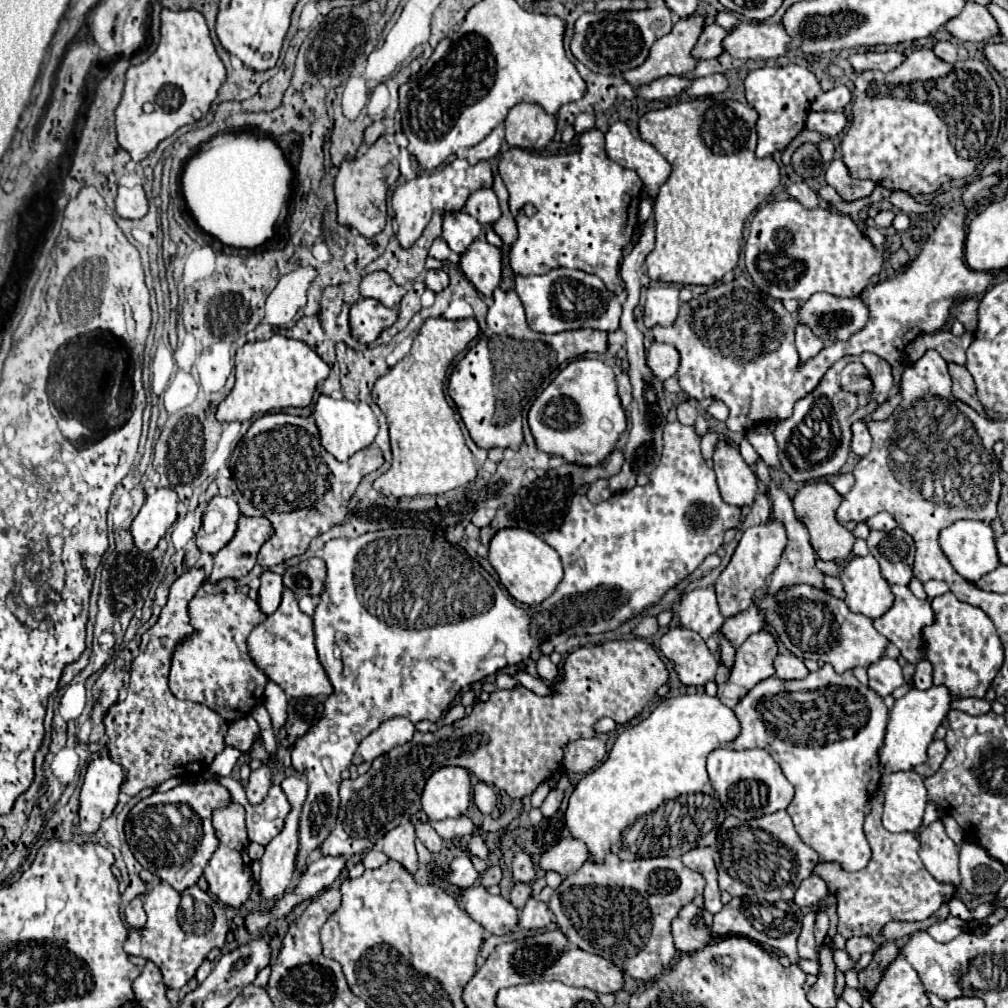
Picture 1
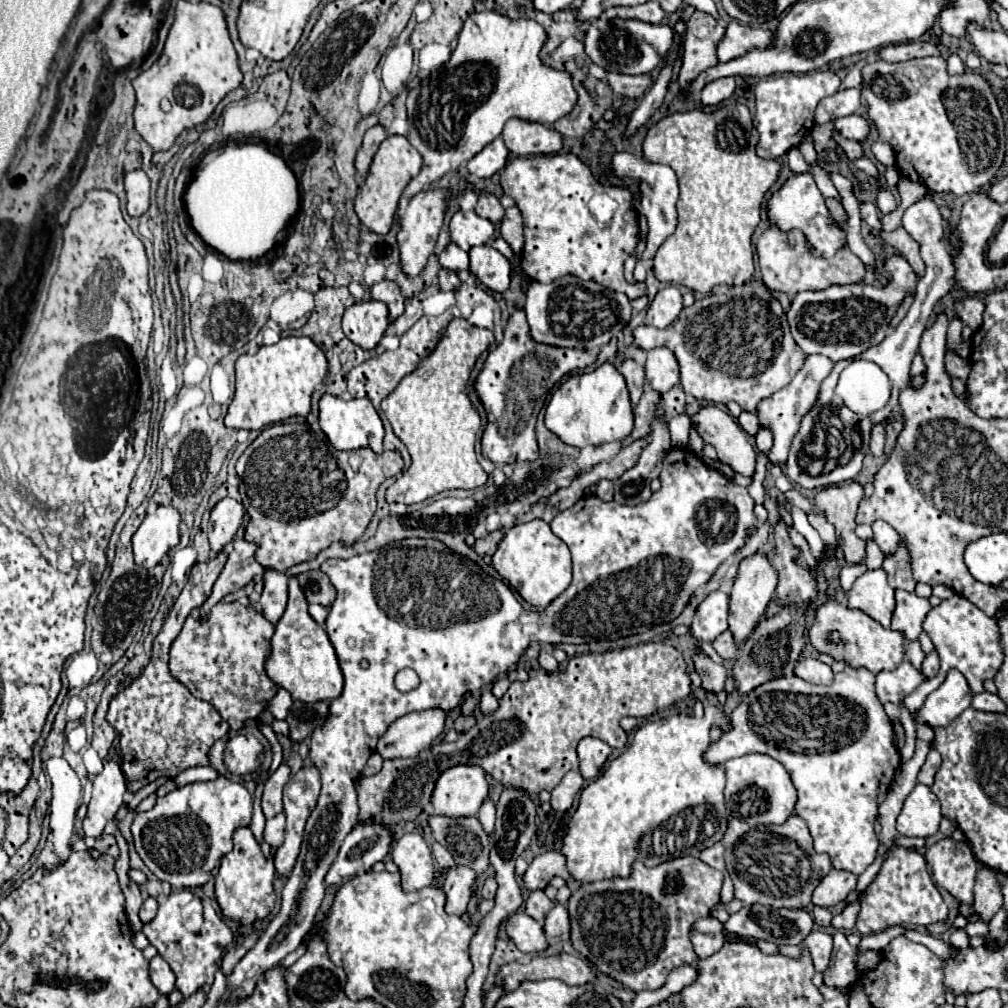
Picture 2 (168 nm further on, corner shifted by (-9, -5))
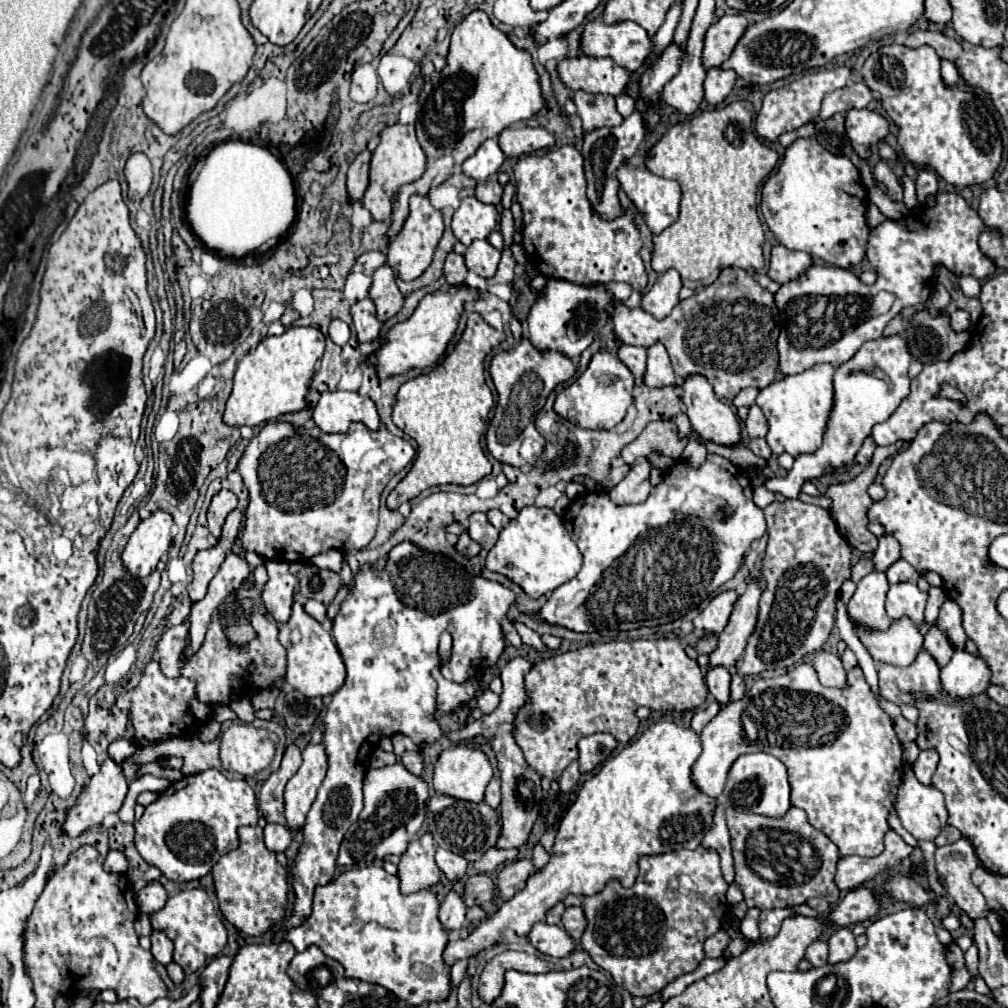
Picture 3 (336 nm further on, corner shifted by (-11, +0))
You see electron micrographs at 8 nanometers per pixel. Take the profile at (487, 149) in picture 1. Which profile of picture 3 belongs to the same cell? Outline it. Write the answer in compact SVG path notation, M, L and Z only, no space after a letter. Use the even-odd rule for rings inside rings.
M487 139L487 141L477 149L477 153L471 155L471 157L461 165L461 169L463 169L463 173L465 173L467 177L473 177L475 181L483 181L483 179L487 179L489 175L497 173L499 167L503 165L503 161L505 161L505 155L503 155L503 151L499 149L497 141L495 141L495 139Z

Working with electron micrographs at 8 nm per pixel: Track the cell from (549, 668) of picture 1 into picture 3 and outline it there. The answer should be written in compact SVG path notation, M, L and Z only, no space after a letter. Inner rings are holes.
M513 621L513 627L517 629L517 633L519 633L519 637L523 639L523 643L525 645L529 645L529 647L535 647L537 651L545 651L547 647L543 645L543 641L541 641L541 637L533 631L533 629L529 629L527 625L523 625L521 621Z

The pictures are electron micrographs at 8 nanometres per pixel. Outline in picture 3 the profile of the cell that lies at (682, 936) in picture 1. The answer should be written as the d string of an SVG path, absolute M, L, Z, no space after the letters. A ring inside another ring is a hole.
M721 929L721 931L717 931L713 937L709 937L707 939L707 943L705 943L705 955L707 957L721 957L723 955L723 951L727 949L727 945L729 945L729 935Z

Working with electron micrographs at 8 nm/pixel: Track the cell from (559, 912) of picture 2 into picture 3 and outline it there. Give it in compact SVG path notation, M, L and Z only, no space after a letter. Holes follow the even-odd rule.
M567 907L565 913L563 913L563 927L575 941L579 941L583 931L585 931L585 927L587 927L587 919L585 919L585 913L583 913L583 907Z

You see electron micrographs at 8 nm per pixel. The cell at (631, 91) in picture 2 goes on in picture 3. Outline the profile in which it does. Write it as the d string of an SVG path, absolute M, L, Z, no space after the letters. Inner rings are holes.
M567 57L557 65L559 79L565 87L577 91L583 89L587 93L607 93L619 95L625 91L631 79L631 71L611 63L611 59L599 57Z

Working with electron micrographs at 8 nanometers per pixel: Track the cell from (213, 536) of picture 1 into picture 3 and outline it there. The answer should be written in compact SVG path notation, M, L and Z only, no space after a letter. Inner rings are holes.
M221 489L211 505L209 505L209 511L207 511L207 523L209 523L209 531L213 537L221 537L221 527L225 523L225 517L237 507L237 495L227 491L227 489Z

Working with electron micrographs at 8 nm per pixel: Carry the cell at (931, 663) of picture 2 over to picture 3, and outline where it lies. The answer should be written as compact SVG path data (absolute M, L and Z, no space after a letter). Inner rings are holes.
M933 623L931 629L929 629L929 633L925 635L925 649L935 657L935 661L941 667L945 667L949 663L951 655L955 653L955 647L949 643L947 635L939 629L937 623Z

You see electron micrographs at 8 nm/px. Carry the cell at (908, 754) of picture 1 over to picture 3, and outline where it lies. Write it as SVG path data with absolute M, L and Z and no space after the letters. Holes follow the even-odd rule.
M957 649L941 669L941 683L949 695L971 697L983 693L991 683L991 669L983 657Z

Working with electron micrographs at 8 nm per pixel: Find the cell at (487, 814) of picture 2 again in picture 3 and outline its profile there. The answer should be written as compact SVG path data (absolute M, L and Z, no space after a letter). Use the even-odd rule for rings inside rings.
M493 777L487 785L487 791L485 791L485 801L491 805L491 807L499 807L499 801L501 801L501 779L499 777Z

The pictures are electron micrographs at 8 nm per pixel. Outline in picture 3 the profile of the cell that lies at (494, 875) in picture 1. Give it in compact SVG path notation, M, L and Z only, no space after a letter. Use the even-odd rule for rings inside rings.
M473 875L467 879L465 883L465 893L463 893L463 901L467 907L473 905L483 905L487 903L487 899L491 899L491 891L495 889L495 883L489 875Z

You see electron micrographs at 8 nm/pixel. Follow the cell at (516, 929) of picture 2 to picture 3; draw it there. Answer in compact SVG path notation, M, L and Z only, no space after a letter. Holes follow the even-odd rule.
M545 921L535 923L535 927L529 933L529 939L535 949L551 957L567 957L577 949L575 941L567 935L563 927L551 927Z

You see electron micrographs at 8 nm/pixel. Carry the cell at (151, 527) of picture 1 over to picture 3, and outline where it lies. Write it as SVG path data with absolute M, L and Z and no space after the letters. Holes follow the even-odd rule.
M165 511L151 513L147 519L143 519L121 553L125 571L133 577L147 577L151 571L155 571L157 563L169 551L173 541L171 527L173 519Z

